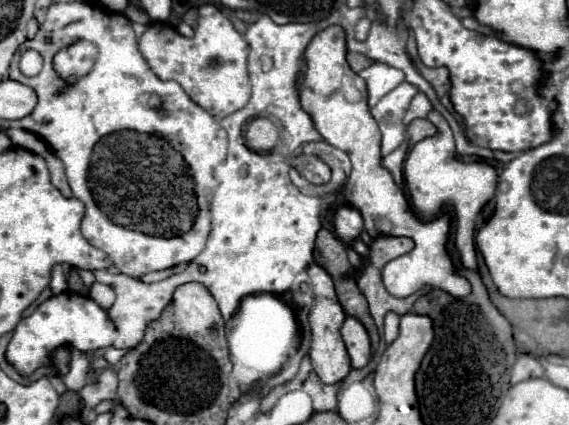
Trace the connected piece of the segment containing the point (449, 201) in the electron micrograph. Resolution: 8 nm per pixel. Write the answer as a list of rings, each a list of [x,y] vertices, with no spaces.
[[[430,110],[428,120],[438,128],[438,136],[420,140],[414,144],[406,162],[404,162],[404,178],[410,192],[413,208],[420,217],[432,218],[442,212],[442,208],[450,208],[456,222],[456,248],[460,252],[459,264],[464,268],[476,268],[476,246],[474,246],[474,222],[482,206],[494,196],[498,174],[486,162],[464,164],[456,158],[456,144],[452,130],[446,118],[438,110]]]

